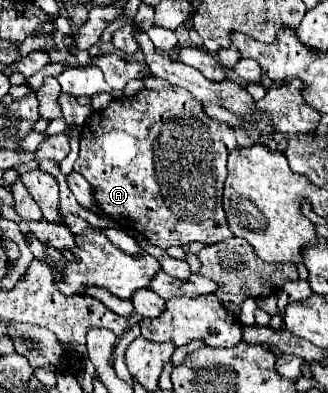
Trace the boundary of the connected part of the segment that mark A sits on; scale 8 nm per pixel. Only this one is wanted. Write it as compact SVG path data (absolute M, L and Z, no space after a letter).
M142 89L132 97L113 100L106 109L88 117L80 131L80 157L74 163L74 171L92 185L94 201L106 217L124 229L138 231L152 245L162 249L192 241L210 245L234 235L222 213L222 187L228 173L228 153L236 147L234 127L208 117L186 89Z

